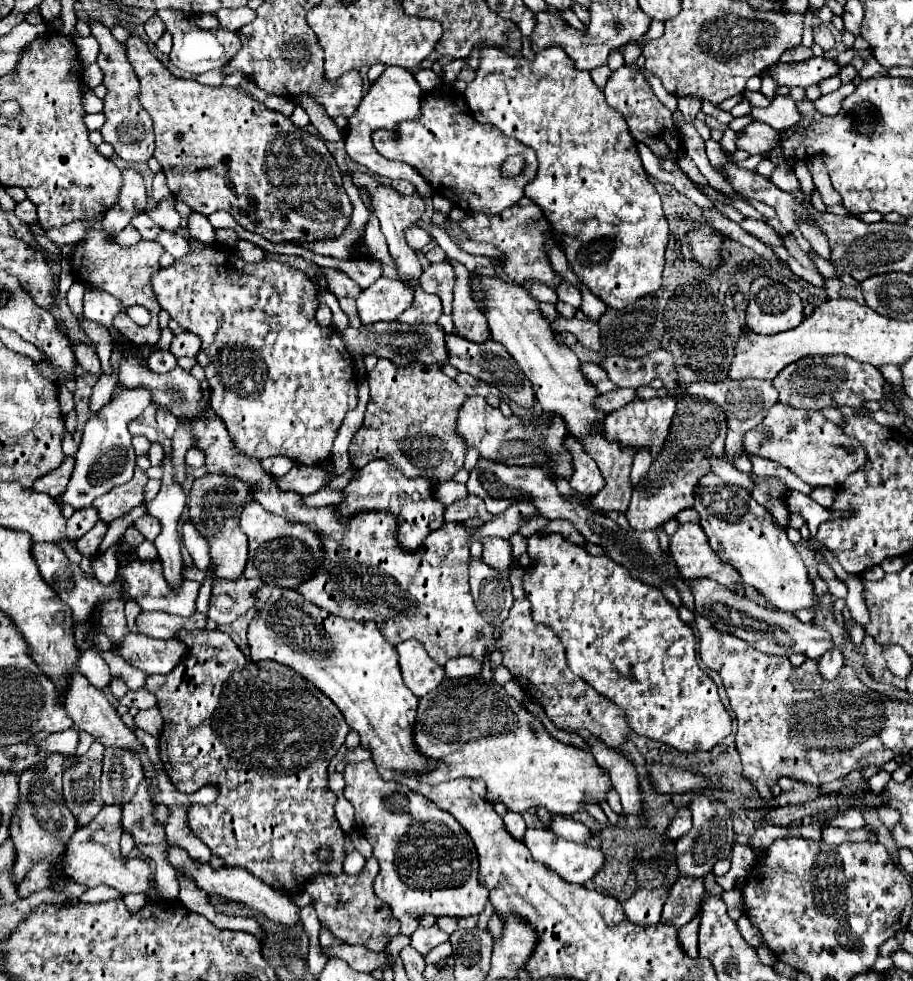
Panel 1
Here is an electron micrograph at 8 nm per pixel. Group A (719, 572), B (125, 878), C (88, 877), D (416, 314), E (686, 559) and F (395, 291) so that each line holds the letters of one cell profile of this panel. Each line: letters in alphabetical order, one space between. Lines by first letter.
A E
B C
D
F

